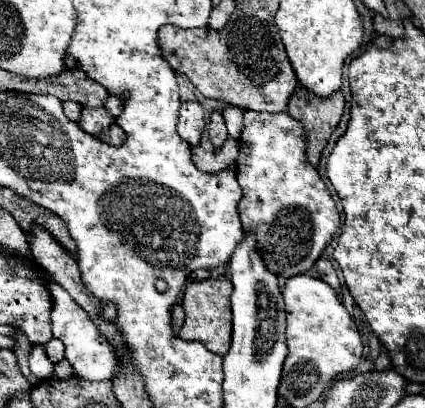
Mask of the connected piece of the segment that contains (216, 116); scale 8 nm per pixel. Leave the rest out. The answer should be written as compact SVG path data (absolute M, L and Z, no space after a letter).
M214 111L210 115L210 121L208 121L208 133L210 133L210 141L214 147L222 147L228 133L226 133L226 125L224 125L224 119L222 119L222 113L220 111Z

